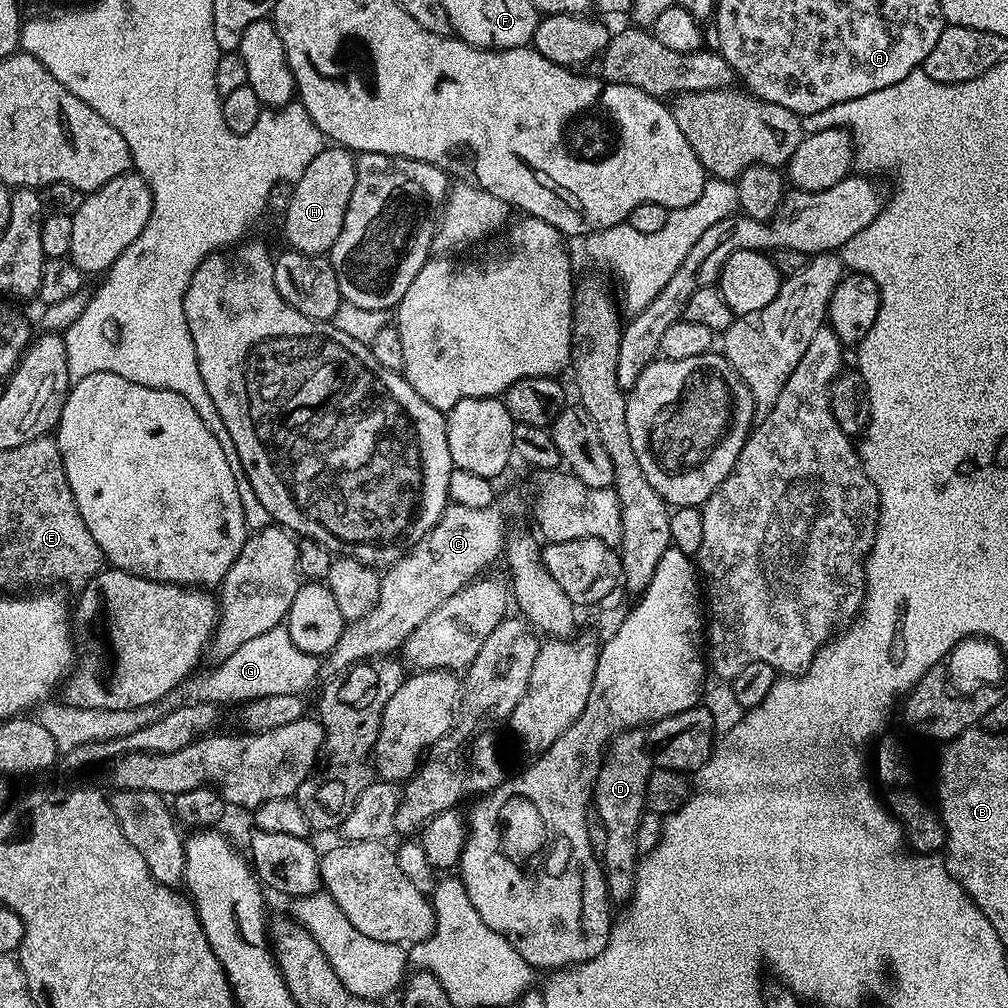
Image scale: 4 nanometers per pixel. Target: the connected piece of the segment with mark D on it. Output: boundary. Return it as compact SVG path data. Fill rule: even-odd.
M630 728L608 745L592 789L595 819L600 820L606 830L606 846L602 853L604 881L608 887L608 899L616 906L627 905L634 890L638 863L636 834L646 811L646 782L653 767L652 757L646 751L645 729Z

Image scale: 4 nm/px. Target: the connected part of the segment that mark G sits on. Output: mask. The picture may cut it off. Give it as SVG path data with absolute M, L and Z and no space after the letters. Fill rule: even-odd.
M284 626L266 630L266 634L250 638L250 642L242 642L234 654L215 666L217 668L210 669L205 676L197 675L179 689L178 696L181 696L180 700L184 704L212 703L224 706L229 700L233 706L239 706L248 700L266 698L270 694L300 696L315 682L320 668L322 672L321 661L298 650L298 646L294 646L294 638L290 638L287 627Z

